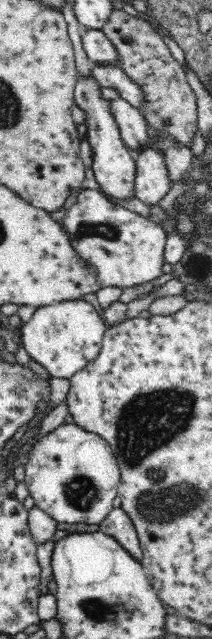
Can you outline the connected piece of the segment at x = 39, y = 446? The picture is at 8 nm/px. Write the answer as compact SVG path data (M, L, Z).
M63 423L35 442L28 453L24 481L35 505L57 522L100 524L118 502L120 470L109 443L75 423Z

